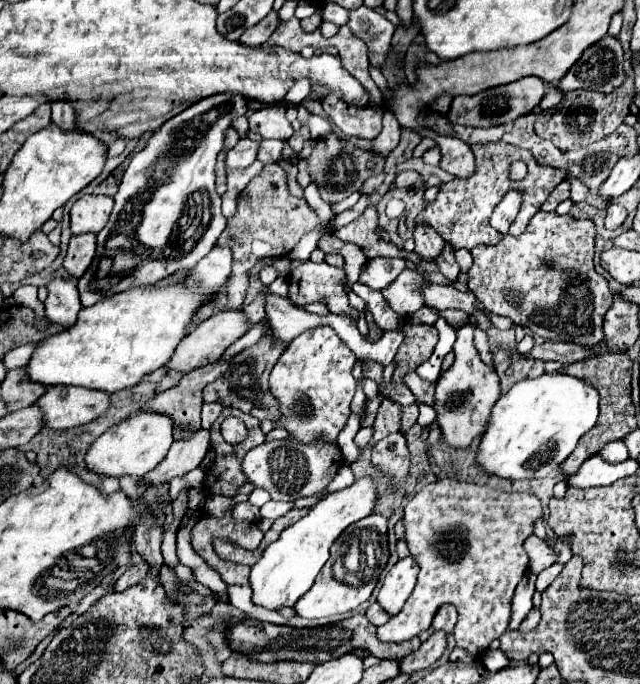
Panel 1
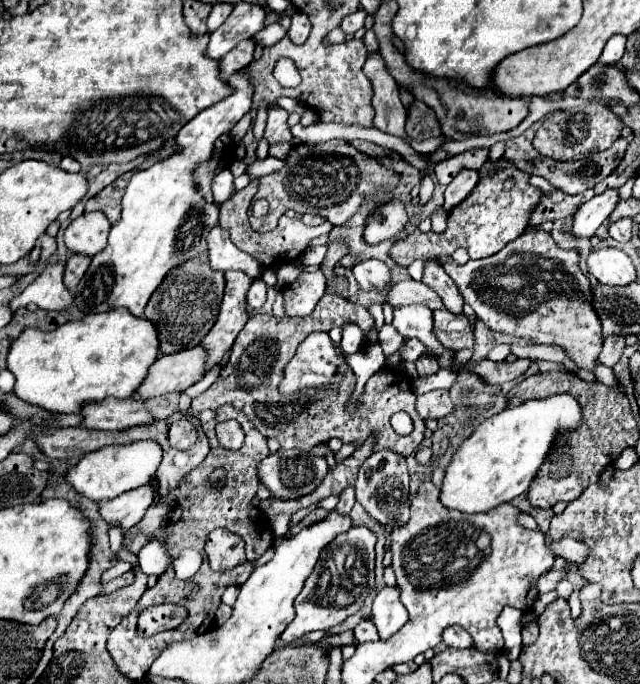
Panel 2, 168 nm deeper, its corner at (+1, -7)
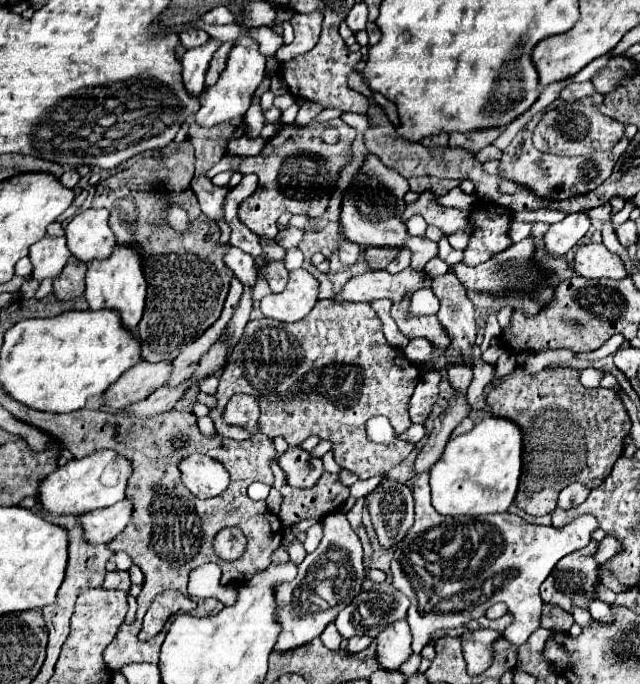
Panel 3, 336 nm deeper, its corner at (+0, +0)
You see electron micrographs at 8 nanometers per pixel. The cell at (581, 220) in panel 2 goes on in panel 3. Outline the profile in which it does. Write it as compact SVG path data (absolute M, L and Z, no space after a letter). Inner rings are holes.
M572 212L562 222L556 222L548 228L544 236L544 248L550 256L558 258L566 254L572 246L578 244L586 236L586 230L590 228L590 220L586 212Z

